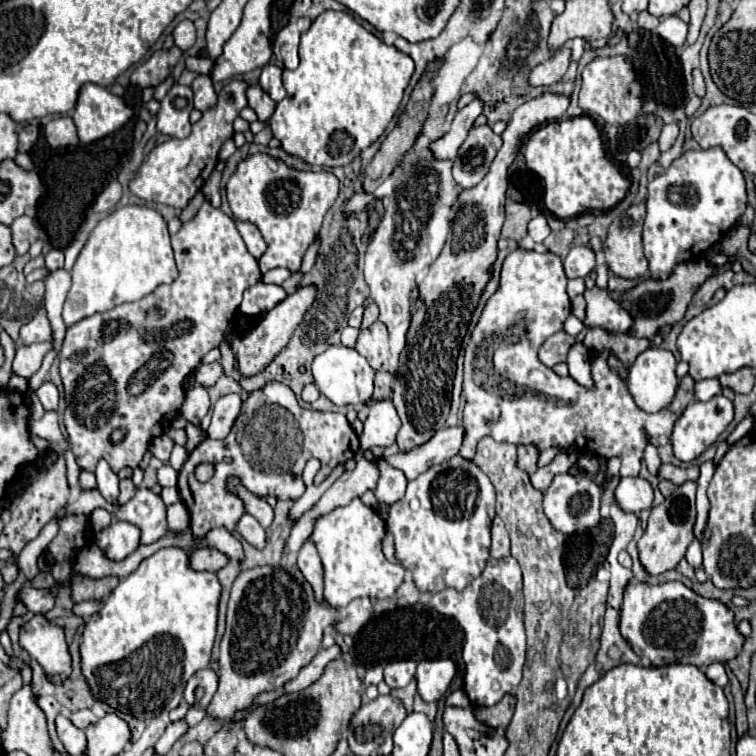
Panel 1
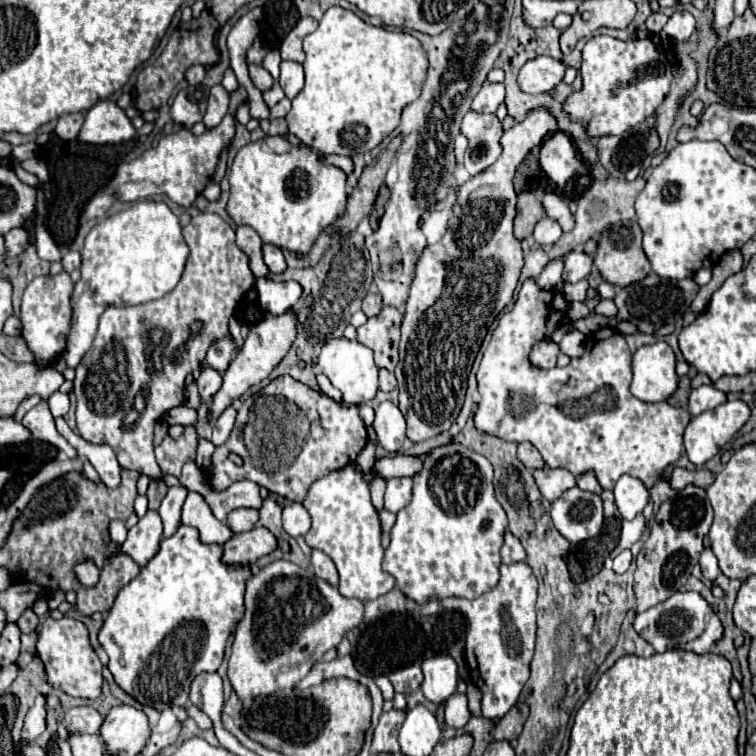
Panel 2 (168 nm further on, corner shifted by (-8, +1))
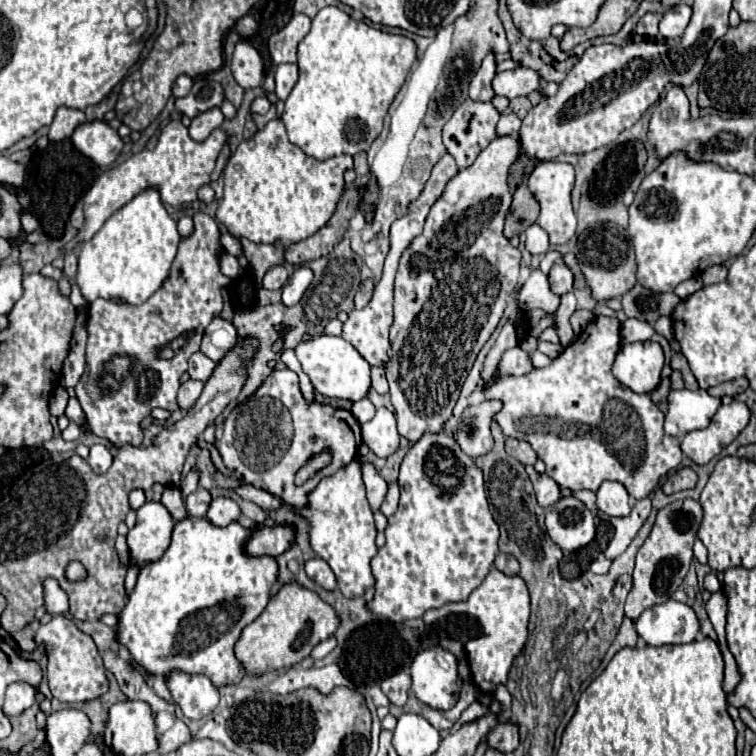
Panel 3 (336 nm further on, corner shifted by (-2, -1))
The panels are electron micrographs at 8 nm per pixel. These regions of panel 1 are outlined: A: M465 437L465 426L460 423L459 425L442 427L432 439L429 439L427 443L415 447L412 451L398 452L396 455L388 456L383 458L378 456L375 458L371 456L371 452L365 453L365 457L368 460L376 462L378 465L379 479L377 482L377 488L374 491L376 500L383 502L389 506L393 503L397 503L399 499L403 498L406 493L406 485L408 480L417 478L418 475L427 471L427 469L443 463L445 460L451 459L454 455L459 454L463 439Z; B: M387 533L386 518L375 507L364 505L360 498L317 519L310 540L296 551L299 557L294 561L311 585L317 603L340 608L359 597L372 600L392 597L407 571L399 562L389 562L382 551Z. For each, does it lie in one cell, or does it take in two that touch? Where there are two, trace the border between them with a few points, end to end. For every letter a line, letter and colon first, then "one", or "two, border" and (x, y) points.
A: two, border (385, 459), (396, 468), (408, 479)
B: two, border (309, 540), (316, 547), (322, 564), (323, 598), (326, 603)

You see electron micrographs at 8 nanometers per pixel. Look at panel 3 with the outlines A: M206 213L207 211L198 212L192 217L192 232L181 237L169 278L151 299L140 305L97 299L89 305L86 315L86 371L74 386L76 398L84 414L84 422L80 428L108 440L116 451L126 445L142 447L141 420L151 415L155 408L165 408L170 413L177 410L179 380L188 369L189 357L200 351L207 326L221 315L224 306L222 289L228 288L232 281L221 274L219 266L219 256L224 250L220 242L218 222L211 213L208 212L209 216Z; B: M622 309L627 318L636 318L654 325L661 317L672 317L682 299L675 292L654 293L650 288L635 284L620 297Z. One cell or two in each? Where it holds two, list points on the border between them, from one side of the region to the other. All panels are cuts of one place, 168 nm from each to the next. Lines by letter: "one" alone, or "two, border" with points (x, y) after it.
A: one
B: one

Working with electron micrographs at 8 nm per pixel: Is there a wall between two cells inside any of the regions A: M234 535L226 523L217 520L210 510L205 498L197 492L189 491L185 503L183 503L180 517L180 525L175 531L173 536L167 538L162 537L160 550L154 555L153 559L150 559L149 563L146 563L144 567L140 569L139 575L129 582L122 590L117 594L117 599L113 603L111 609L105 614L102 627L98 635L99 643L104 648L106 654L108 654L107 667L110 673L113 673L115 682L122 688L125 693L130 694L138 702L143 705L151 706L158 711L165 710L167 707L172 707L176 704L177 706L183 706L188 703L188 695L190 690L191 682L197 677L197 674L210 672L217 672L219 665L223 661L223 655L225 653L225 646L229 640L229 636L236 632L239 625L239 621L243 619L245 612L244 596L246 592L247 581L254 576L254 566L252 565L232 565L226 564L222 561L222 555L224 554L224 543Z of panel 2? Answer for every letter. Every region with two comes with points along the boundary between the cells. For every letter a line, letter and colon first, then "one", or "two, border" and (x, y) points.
A: two, border (180, 525), (192, 525), (197, 530), (199, 538), (205, 543), (220, 542), (222, 544)

